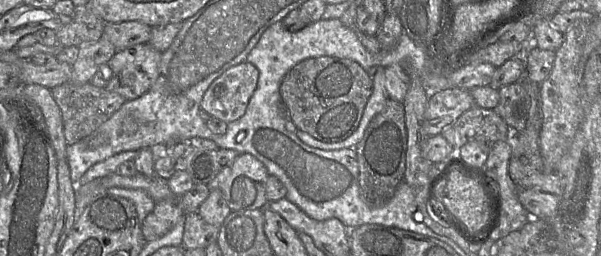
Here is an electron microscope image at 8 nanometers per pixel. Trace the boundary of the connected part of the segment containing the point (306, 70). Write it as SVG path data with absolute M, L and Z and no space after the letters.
M329 56L299 62L286 73L280 85L287 119L298 130L325 143L344 141L355 132L372 90L372 78L357 62Z

